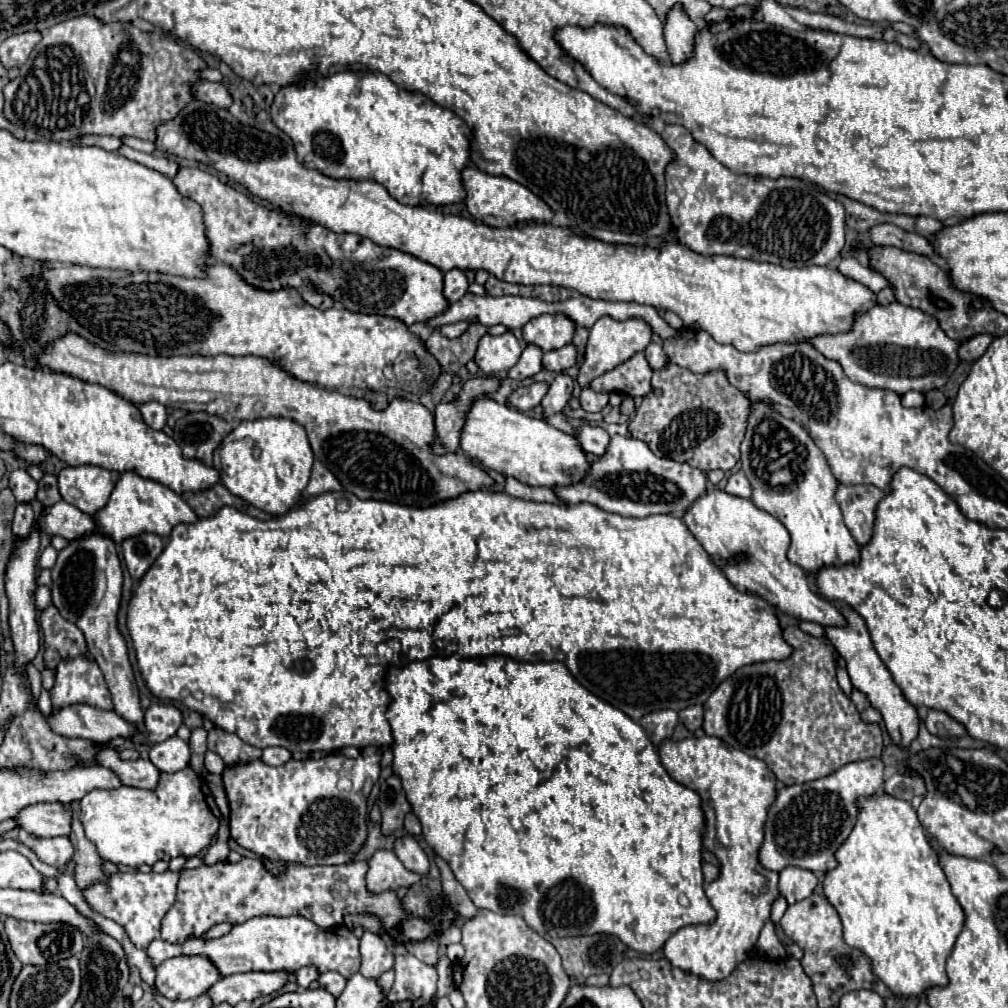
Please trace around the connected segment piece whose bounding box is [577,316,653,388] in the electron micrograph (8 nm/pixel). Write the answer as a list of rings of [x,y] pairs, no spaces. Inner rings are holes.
[[[601,316],[593,324],[593,328],[589,332],[589,342],[587,342],[587,350],[585,350],[585,362],[579,368],[579,378],[577,378],[579,386],[587,388],[593,378],[597,378],[603,372],[615,368],[623,360],[629,360],[635,352],[645,350],[645,346],[651,342],[651,334],[653,334],[651,326],[641,318],[629,318],[629,320],[619,322],[619,320],[611,318],[611,316]]]

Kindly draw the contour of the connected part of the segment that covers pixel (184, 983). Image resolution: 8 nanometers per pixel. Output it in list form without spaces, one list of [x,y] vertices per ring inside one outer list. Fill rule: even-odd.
[[[177,956],[157,966],[157,990],[169,1000],[201,996],[221,978],[217,966],[207,956]]]

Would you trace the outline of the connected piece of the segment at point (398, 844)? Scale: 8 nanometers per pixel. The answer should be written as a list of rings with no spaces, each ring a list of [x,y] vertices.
[[[403,836],[395,840],[395,854],[399,856],[399,860],[403,862],[403,866],[409,872],[417,872],[417,874],[429,874],[429,860],[427,854],[423,852],[423,848],[417,844],[417,840],[413,836]]]

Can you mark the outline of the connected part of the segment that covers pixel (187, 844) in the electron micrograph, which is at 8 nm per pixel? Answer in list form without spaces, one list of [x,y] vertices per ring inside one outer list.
[[[187,766],[173,774],[163,772],[157,790],[129,786],[91,790],[79,802],[79,820],[103,860],[123,866],[153,866],[157,860],[169,862],[175,856],[201,854],[215,838],[221,814],[205,778]]]

